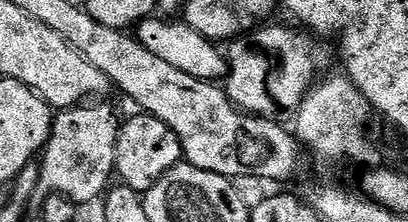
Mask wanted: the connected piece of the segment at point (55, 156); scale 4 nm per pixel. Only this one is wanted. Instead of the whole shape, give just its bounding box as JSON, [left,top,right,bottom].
[38,102,119,206]

